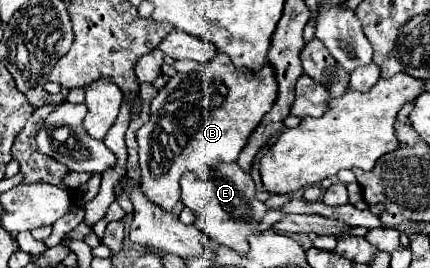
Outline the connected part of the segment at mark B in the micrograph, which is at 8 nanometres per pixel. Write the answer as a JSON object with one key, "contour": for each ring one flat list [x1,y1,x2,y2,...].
{"contour":[[216,55,210,63,192,73,176,73,150,103,150,121,136,131,140,149,142,189,166,211,180,201,180,177,186,171,206,177,206,171,220,161,236,161,250,133,272,109,278,97,274,69,266,63,258,73,234,67,230,57]]}

